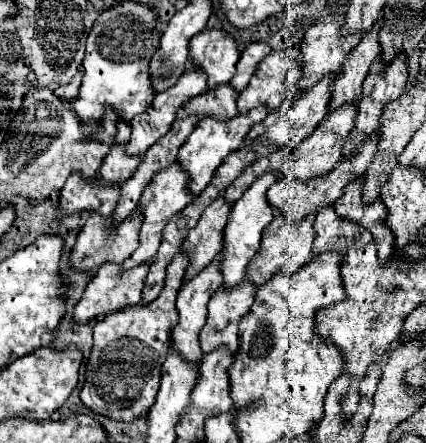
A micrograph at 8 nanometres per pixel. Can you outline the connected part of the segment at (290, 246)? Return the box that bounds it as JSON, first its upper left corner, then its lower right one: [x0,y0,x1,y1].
[244,217,314,287]

